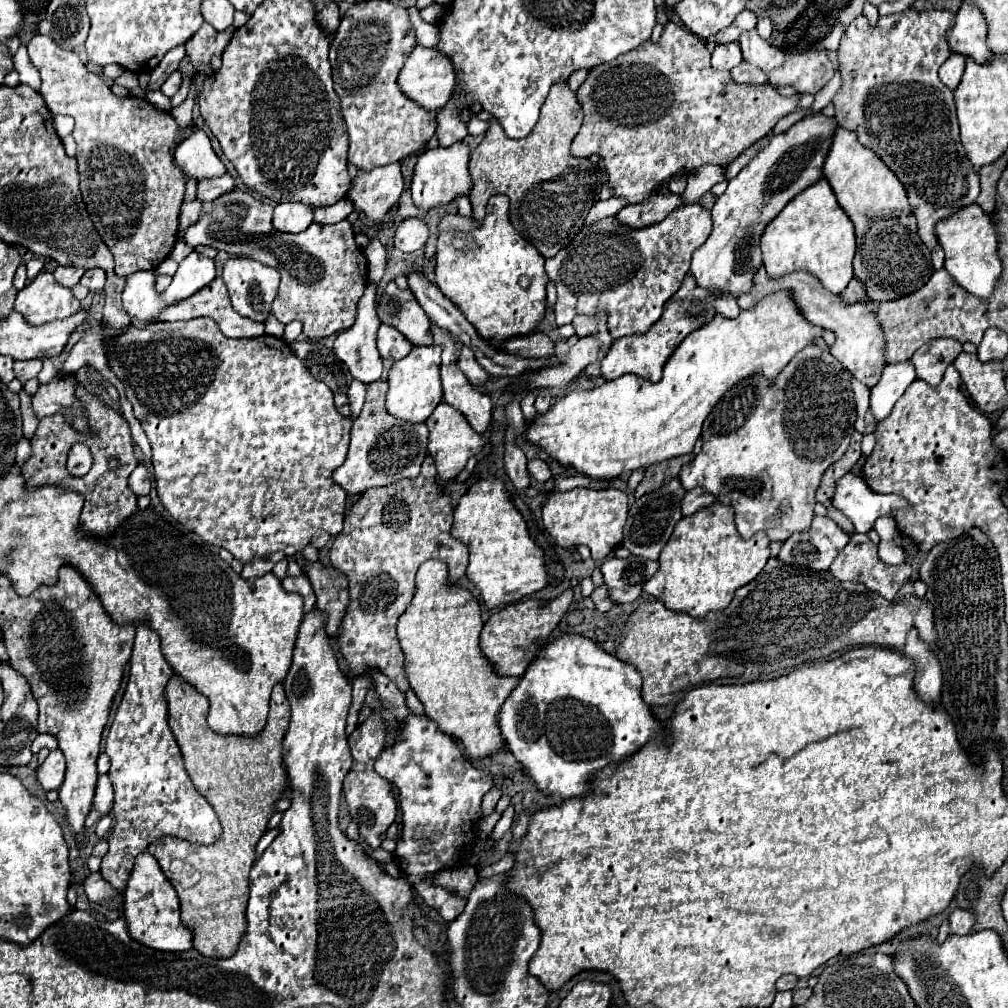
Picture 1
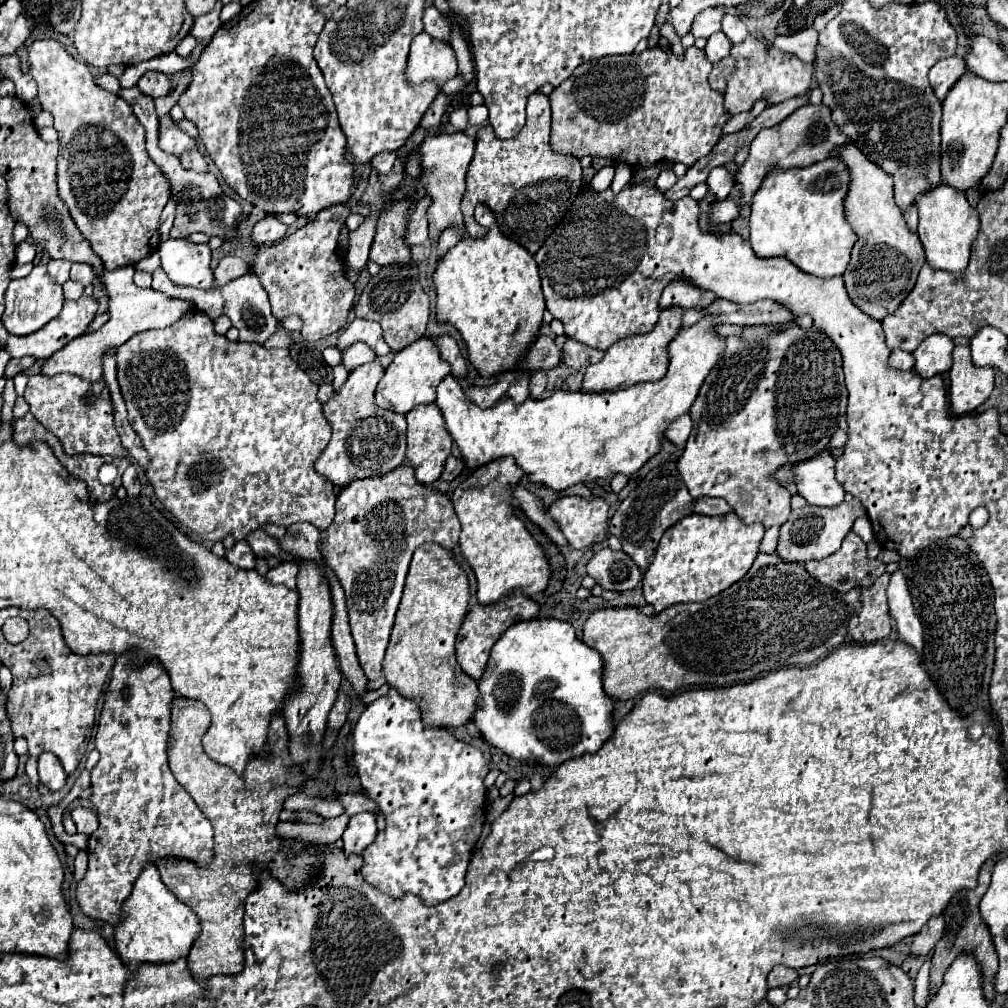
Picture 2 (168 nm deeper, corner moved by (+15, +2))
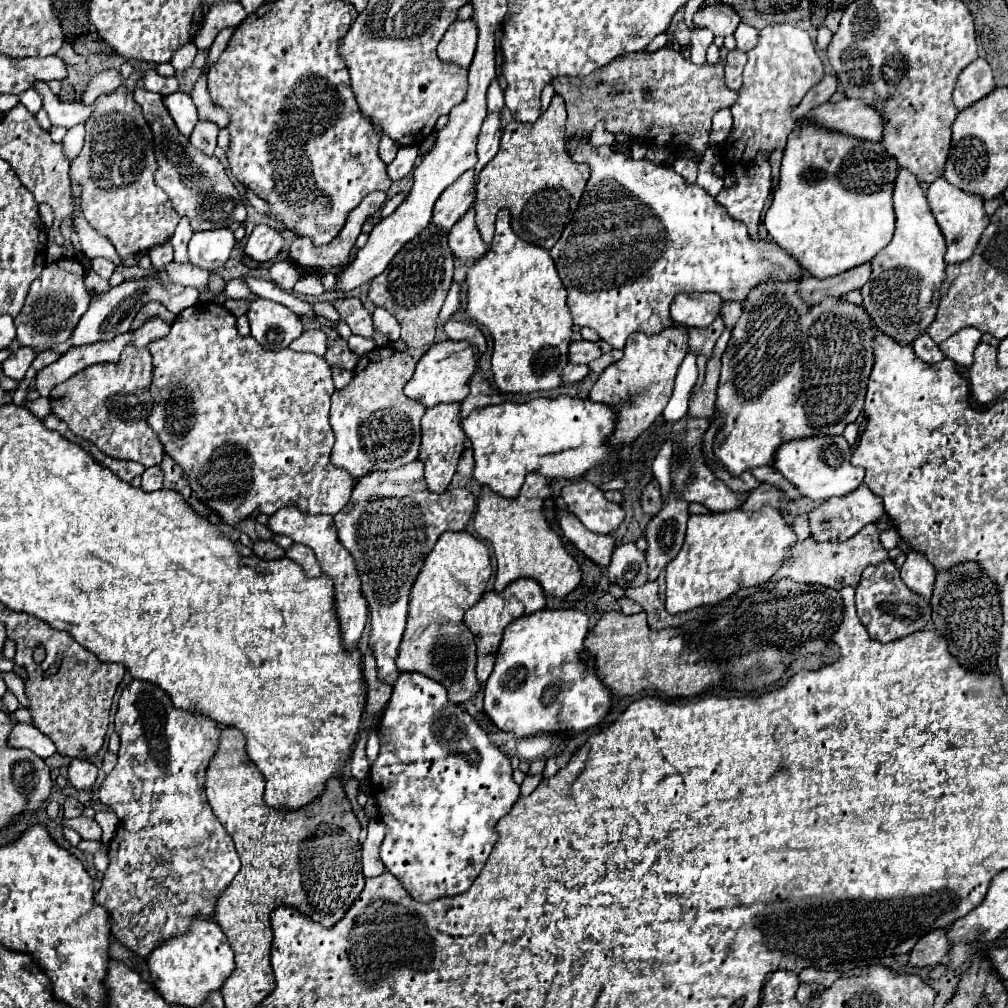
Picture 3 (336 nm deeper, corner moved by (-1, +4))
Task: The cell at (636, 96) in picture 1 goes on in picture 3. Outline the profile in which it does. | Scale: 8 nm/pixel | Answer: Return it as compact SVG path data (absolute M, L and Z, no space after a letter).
M668 47L656 53L628 53L612 59L606 67L594 73L594 83L576 85L570 79L556 79L554 89L564 97L568 109L568 139L588 139L598 121L606 123L606 131L612 135L624 133L634 139L642 139L654 147L688 145L696 155L708 149L710 121L716 111L732 107L738 93L724 83L724 59L728 49L720 49L720 61L716 65L694 65L678 51Z

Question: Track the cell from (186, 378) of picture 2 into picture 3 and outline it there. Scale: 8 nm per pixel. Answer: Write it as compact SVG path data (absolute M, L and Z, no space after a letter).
M196 303L188 309L184 309L172 323L172 331L166 337L154 339L148 345L148 351L152 355L152 365L154 365L152 387L150 387L154 407L148 417L148 425L160 437L164 451L184 469L196 497L206 507L214 509L220 515L220 521L224 525L236 527L240 521L250 517L254 511L264 513L264 515L274 515L278 509L288 507L288 505L296 505L302 513L310 513L310 515L318 515L318 513L336 515L346 507L346 503L350 499L350 491L354 487L354 479L346 471L336 469L330 463L330 451L334 447L334 431L328 421L328 411L330 411L330 395L334 393L334 383L332 383L330 367L326 365L326 361L322 357L318 357L314 353L296 353L288 347L280 349L278 353L262 349L262 345L256 339L238 335L236 317L218 303Z

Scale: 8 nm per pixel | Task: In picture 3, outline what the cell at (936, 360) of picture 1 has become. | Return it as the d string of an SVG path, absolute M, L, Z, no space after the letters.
M966 327L966 329L960 329L958 333L950 335L944 343L940 343L940 351L956 361L958 365L972 365L974 363L974 349L976 345L980 343L980 337L982 333L974 327Z

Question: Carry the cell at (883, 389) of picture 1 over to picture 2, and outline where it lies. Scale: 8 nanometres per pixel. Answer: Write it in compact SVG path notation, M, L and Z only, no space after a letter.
M896 349L892 351L892 357L890 357L890 365L894 369L900 369L900 371L908 371L914 367L914 355L908 353L908 351L902 351L902 349Z

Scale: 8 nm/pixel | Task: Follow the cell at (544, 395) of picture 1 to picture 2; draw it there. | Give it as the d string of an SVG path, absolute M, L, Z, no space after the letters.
M536 371L532 375L532 379L530 379L530 395L532 397L540 397L546 391L546 383L548 383L546 373L544 371Z

